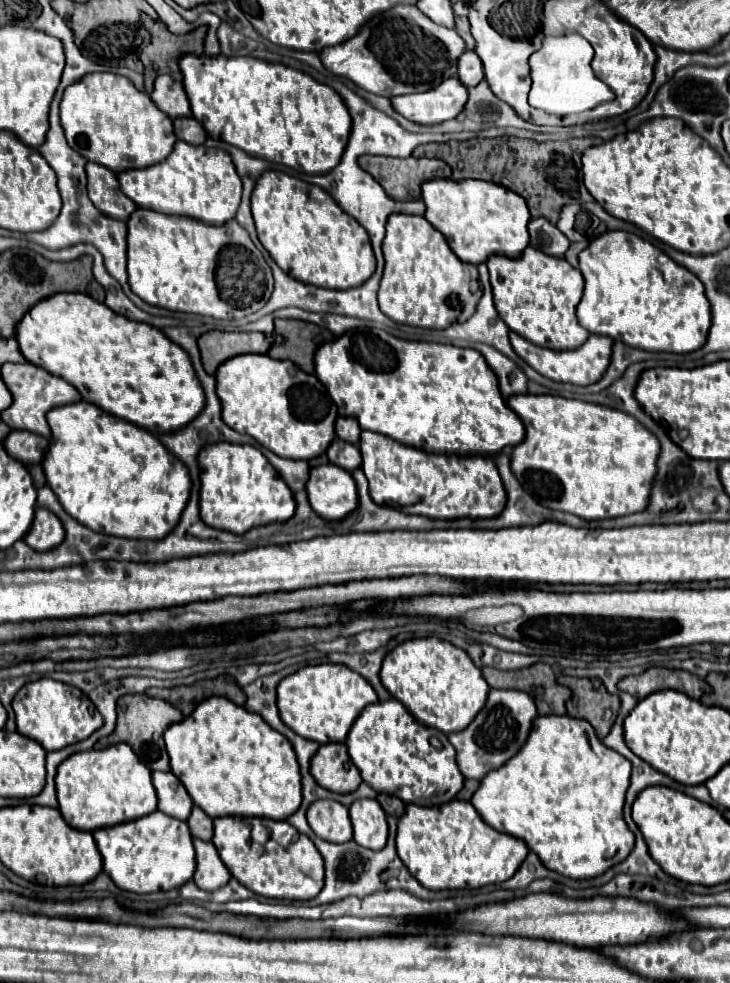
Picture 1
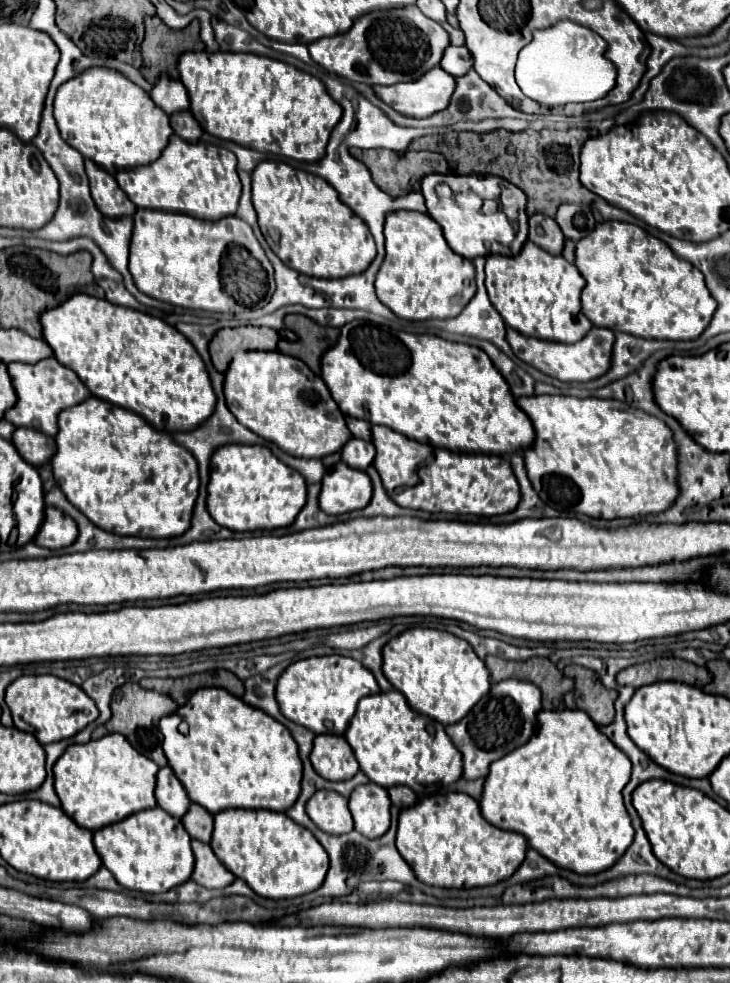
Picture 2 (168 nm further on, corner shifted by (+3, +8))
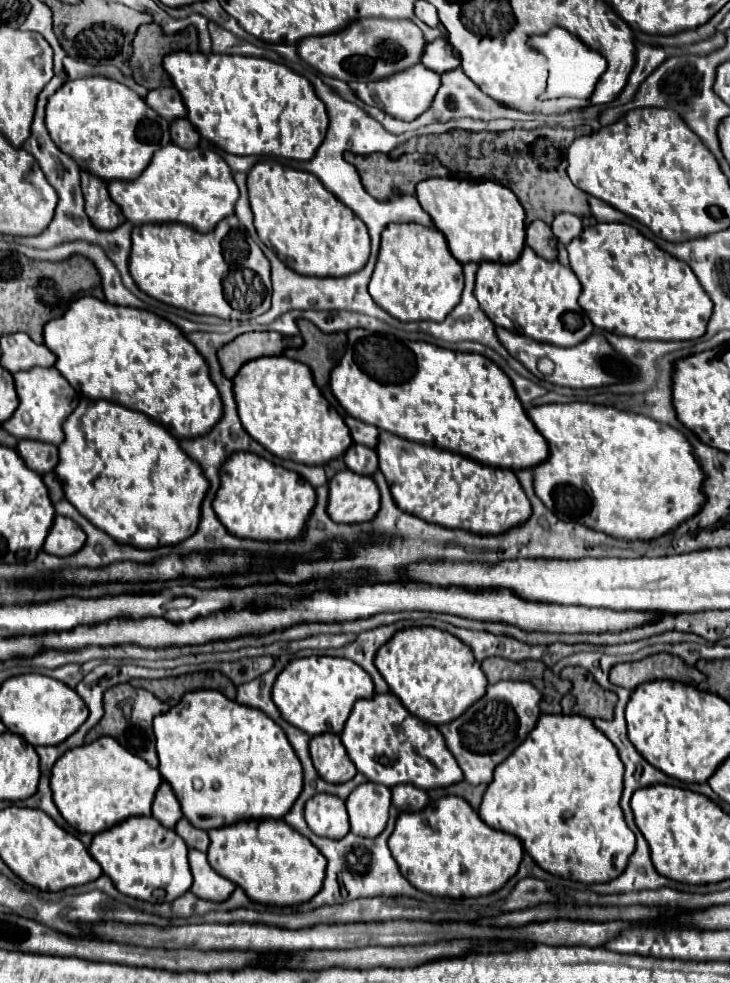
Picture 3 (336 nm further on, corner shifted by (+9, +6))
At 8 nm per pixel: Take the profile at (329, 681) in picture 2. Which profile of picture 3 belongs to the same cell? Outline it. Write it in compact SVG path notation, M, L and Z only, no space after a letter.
M305 657L293 659L273 683L273 703L281 711L281 717L293 727L309 733L335 733L343 731L343 725L357 699L373 697L371 677L353 661L341 657Z

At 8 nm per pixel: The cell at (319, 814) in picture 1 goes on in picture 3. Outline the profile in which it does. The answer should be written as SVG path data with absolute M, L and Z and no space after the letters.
M317 793L305 803L305 821L315 835L341 839L349 833L345 803L329 793Z

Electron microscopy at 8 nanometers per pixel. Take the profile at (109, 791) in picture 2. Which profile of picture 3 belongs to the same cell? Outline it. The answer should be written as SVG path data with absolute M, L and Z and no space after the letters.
M113 737L69 749L51 769L51 791L63 819L79 833L101 833L133 815L151 815L151 803L161 783L157 769L123 749Z

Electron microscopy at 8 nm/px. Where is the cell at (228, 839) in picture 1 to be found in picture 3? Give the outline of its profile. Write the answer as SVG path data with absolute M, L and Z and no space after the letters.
M251 819L209 831L209 863L217 873L229 877L247 897L267 905L295 905L313 897L325 877L325 857L321 851L285 821Z

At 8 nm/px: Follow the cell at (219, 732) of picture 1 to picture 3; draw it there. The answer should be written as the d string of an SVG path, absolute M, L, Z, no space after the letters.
M201 689L185 693L185 697L175 707L155 717L153 731L157 737L159 773L171 785L175 797L181 803L183 815L197 829L209 831L251 817L281 819L301 793L303 769L283 729L265 713L239 705L219 691Z

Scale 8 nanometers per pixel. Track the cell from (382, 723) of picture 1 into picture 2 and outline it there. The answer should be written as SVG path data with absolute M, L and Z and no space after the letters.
M399 691L363 697L351 719L345 739L351 745L361 771L383 787L407 785L419 795L437 793L463 775L463 761L441 723L413 711Z

